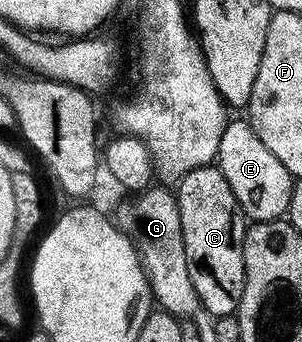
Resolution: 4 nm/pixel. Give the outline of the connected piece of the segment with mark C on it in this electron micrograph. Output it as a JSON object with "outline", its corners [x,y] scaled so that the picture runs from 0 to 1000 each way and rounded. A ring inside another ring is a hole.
{"outline":[[[712,480],[662,485],[606,512],[583,535],[579,570],[632,830],[679,906],[712,933],[768,921],[805,865],[811,827],[811,623],[778,585],[778,561],[765,561],[765,538],[752,538],[752,515]]]}

